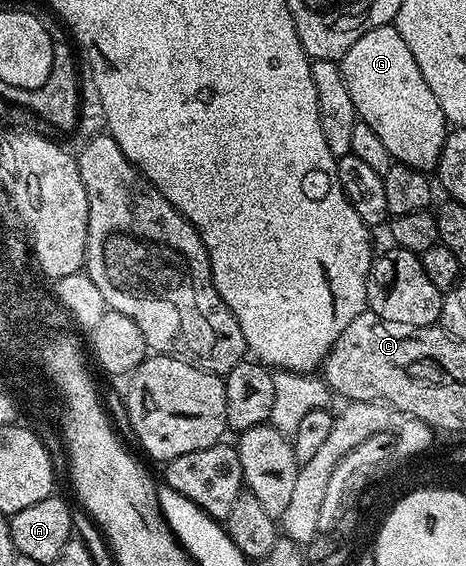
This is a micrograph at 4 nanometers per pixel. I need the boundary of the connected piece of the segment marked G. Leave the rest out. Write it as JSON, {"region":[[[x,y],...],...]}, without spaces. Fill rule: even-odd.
{"region":[[[391,23],[360,35],[360,39],[356,39],[352,47],[348,47],[340,64],[348,95],[352,95],[354,110],[358,113],[358,120],[376,131],[376,136],[384,142],[384,147],[388,147],[391,158],[397,164],[413,169],[437,170],[441,149],[448,134],[448,122],[444,111],[440,111],[440,103],[436,103],[436,95],[432,95],[432,87],[424,83],[424,75],[420,75],[420,67],[416,67],[416,58],[412,51],[408,51],[408,43],[404,43],[398,28]]]}

